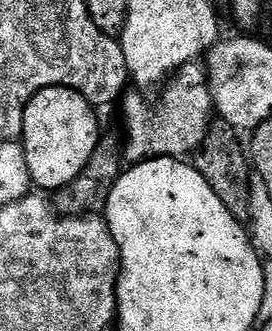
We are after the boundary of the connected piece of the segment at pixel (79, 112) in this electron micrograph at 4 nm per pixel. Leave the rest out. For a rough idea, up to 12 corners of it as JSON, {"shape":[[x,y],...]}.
{"shape":[[43,88],[23,116],[30,183],[59,191],[99,141],[82,94]]}

